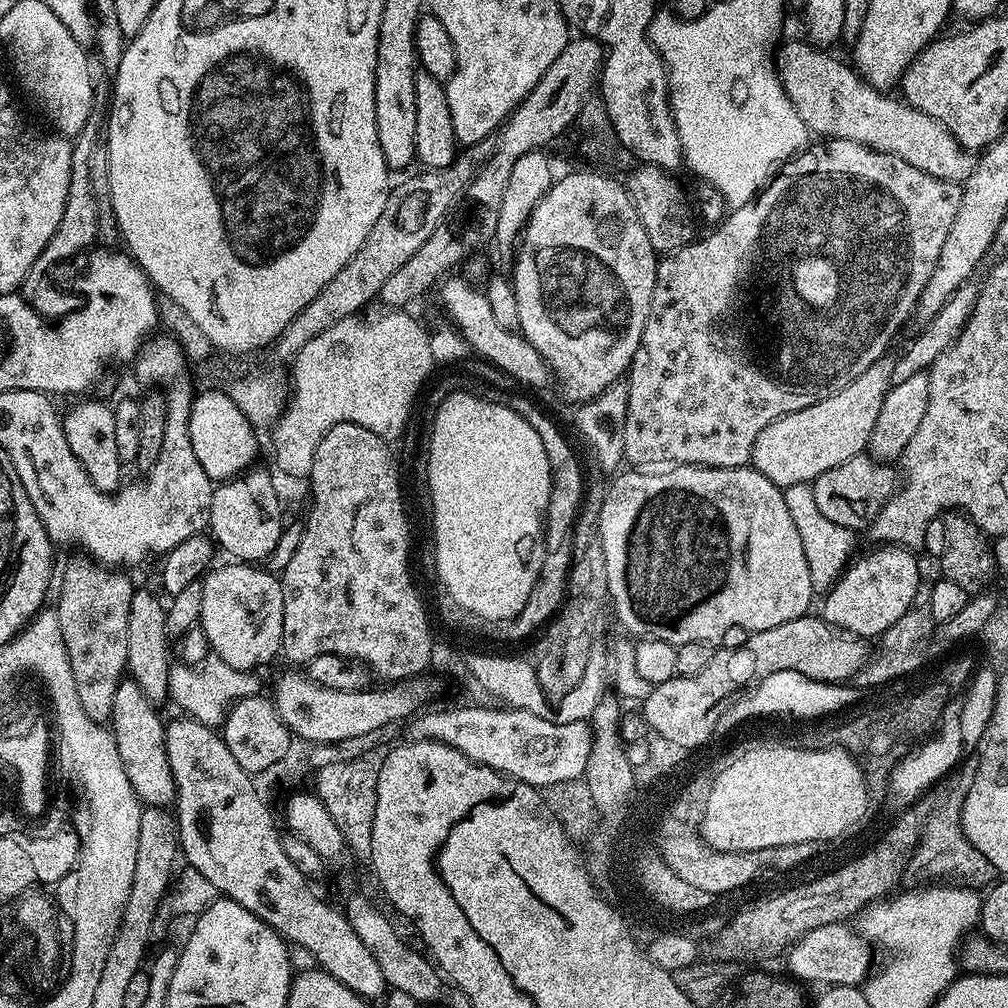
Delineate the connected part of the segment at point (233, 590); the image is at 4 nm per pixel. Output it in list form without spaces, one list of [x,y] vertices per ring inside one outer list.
[[[228,562],[225,568],[213,567],[200,584],[202,610],[198,627],[208,639],[209,649],[234,670],[260,670],[281,651],[282,586],[273,573],[248,562]]]

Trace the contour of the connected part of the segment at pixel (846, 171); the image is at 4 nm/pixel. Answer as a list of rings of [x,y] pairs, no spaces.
[[[825,139],[823,142],[809,143],[807,147],[796,153],[791,160],[784,161],[780,165],[778,171],[761,187],[750,202],[746,202],[746,206],[738,206],[731,209],[725,215],[719,224],[715,225],[714,230],[709,236],[696,238],[691,243],[683,245],[675,252],[669,252],[657,263],[656,281],[654,282],[654,290],[650,298],[650,310],[646,318],[646,326],[642,330],[642,338],[638,342],[638,350],[632,359],[632,365],[628,367],[626,373],[626,383],[628,386],[628,401],[626,402],[626,422],[624,423],[624,458],[629,465],[632,466],[675,466],[677,464],[701,464],[704,468],[743,468],[752,459],[752,447],[758,438],[758,434],[762,430],[766,430],[766,426],[770,426],[770,422],[774,422],[779,416],[785,416],[791,412],[802,410],[806,406],[810,406],[814,402],[818,402],[822,398],[826,398],[830,394],[834,394],[838,390],[842,390],[842,386],[846,386],[854,378],[858,378],[858,374],[862,374],[868,367],[881,359],[885,355],[884,352],[888,348],[888,343],[896,336],[896,331],[903,326],[908,315],[914,312],[919,305],[920,295],[926,286],[926,282],[930,278],[930,274],[934,270],[934,266],[938,260],[938,254],[942,252],[942,242],[946,242],[946,234],[950,234],[950,226],[954,226],[954,214],[958,214],[958,206],[962,195],[962,188],[959,183],[951,180],[939,180],[930,174],[926,174],[922,170],[918,170],[918,166],[910,166],[910,162],[906,162],[902,158],[898,158],[889,152],[880,152],[876,148],[871,148],[865,144],[859,144],[853,140],[830,140]]]

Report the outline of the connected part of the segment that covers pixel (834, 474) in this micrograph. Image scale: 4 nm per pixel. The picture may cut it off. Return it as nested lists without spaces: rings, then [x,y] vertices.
[[[861,454],[842,462],[842,466],[834,466],[834,470],[826,470],[826,474],[811,481],[810,485],[815,505],[831,522],[851,530],[867,529],[886,506],[888,499],[896,493],[898,472],[891,463]]]

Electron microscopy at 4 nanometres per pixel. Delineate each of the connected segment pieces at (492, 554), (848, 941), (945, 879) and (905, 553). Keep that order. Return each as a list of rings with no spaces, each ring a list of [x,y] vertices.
[[[459,390],[457,392],[452,392],[449,396],[441,402],[438,406],[435,416],[431,417],[430,420],[430,431],[431,438],[429,444],[428,452],[428,479],[427,479],[427,495],[430,497],[430,508],[432,504],[432,540],[436,543],[436,576],[440,579],[439,587],[449,592],[451,597],[454,598],[455,602],[458,602],[459,606],[464,608],[468,613],[477,616],[482,620],[500,620],[514,618],[518,615],[519,611],[526,606],[526,600],[530,596],[530,590],[533,590],[536,579],[539,576],[539,571],[542,570],[542,564],[544,560],[544,555],[546,553],[546,544],[544,538],[545,529],[545,512],[547,510],[547,502],[550,499],[551,490],[551,474],[550,474],[550,463],[548,458],[546,458],[545,447],[542,446],[542,441],[538,438],[537,431],[534,430],[530,423],[526,422],[524,418],[520,417],[519,414],[515,413],[514,410],[508,408],[507,403],[500,403],[498,401],[485,400],[480,395],[477,395],[475,391],[472,390]]]
[[[844,922],[818,926],[791,944],[786,952],[788,968],[793,972],[791,975],[805,985],[808,983],[851,988],[863,985],[874,968],[874,949],[855,927],[847,928],[848,926]]]
[[[967,755],[949,775],[950,786],[944,800],[934,807],[926,818],[926,838],[917,841],[913,853],[908,857],[906,870],[903,872],[901,883],[905,889],[915,888],[917,884],[949,884],[953,887],[985,889],[995,883],[998,873],[996,868],[986,858],[976,844],[972,844],[965,837],[961,828],[962,806],[965,804],[966,794],[974,784],[974,775],[978,770],[979,757]]]
[[[876,546],[873,552],[860,556],[851,561],[844,568],[838,581],[823,597],[824,612],[822,618],[837,630],[843,630],[856,638],[879,638],[884,635],[906,610],[910,610],[910,602],[914,602],[914,594],[922,582],[920,564],[915,560],[913,553],[907,548],[899,546]]]

